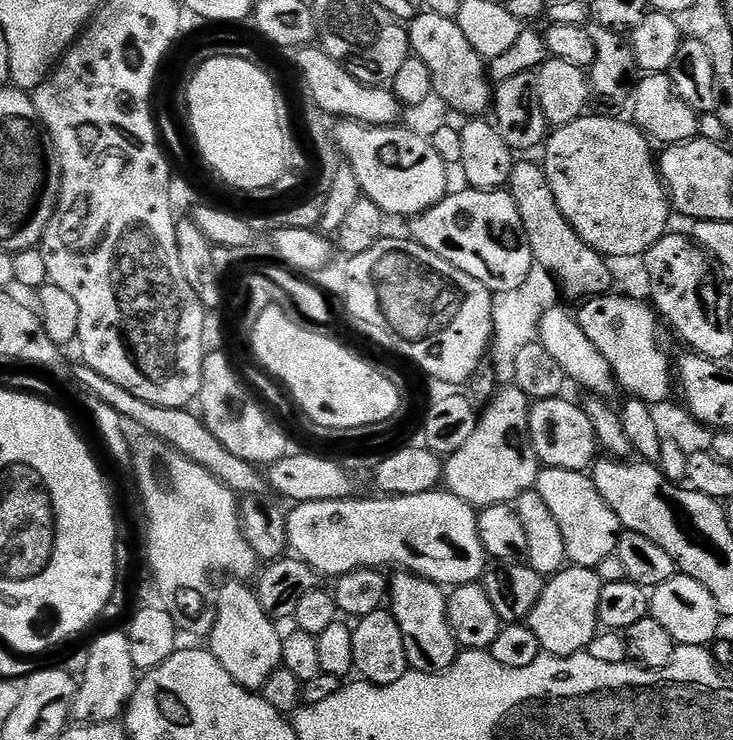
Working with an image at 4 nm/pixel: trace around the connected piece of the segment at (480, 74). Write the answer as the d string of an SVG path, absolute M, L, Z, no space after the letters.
M427 10L421 11L408 24L409 47L430 70L432 91L444 104L449 104L464 118L480 118L493 107L494 88L486 71L486 61L474 50L455 20L443 18Z

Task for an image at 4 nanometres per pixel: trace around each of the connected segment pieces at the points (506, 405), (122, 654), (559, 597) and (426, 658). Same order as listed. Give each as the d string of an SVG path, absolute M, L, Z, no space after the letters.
M504 386L500 389L502 389L500 393L497 391L487 401L489 402L488 409L485 412L483 409L479 413L476 429L474 434L470 434L466 446L462 446L462 450L458 450L443 461L443 487L477 510L489 508L495 504L512 504L524 492L533 491L536 487L536 476L542 467L540 459L536 457L536 452L532 449L532 439L528 433L528 409L530 407L528 396L522 394L522 390L514 386Z
M125 631L106 632L100 635L92 644L84 664L84 672L80 674L74 702L71 703L71 714L69 719L75 724L111 724L115 723L127 709L129 701L132 700L136 689L138 670L134 666L130 653L130 642Z
M565 566L560 573L551 577L542 590L542 598L534 606L526 621L528 629L538 638L541 649L549 656L572 656L575 652L585 651L592 639L598 634L600 619L598 618L598 598L602 594L605 583L600 580L596 568L578 568Z
M397 571L391 577L388 585L388 600L393 618L398 622L402 630L402 638L406 646L409 669L417 672L445 672L456 662L458 645L448 625L448 597L445 589L433 580L426 580L422 576L416 576L413 572Z

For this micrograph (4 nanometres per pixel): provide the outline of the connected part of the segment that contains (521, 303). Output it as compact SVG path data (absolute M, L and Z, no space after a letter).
M533 265L526 281L515 290L498 292L493 295L491 314L493 328L492 359L493 377L502 384L512 383L514 376L513 354L533 344L539 337L541 316L544 309L553 307L560 298L557 282L544 267Z

